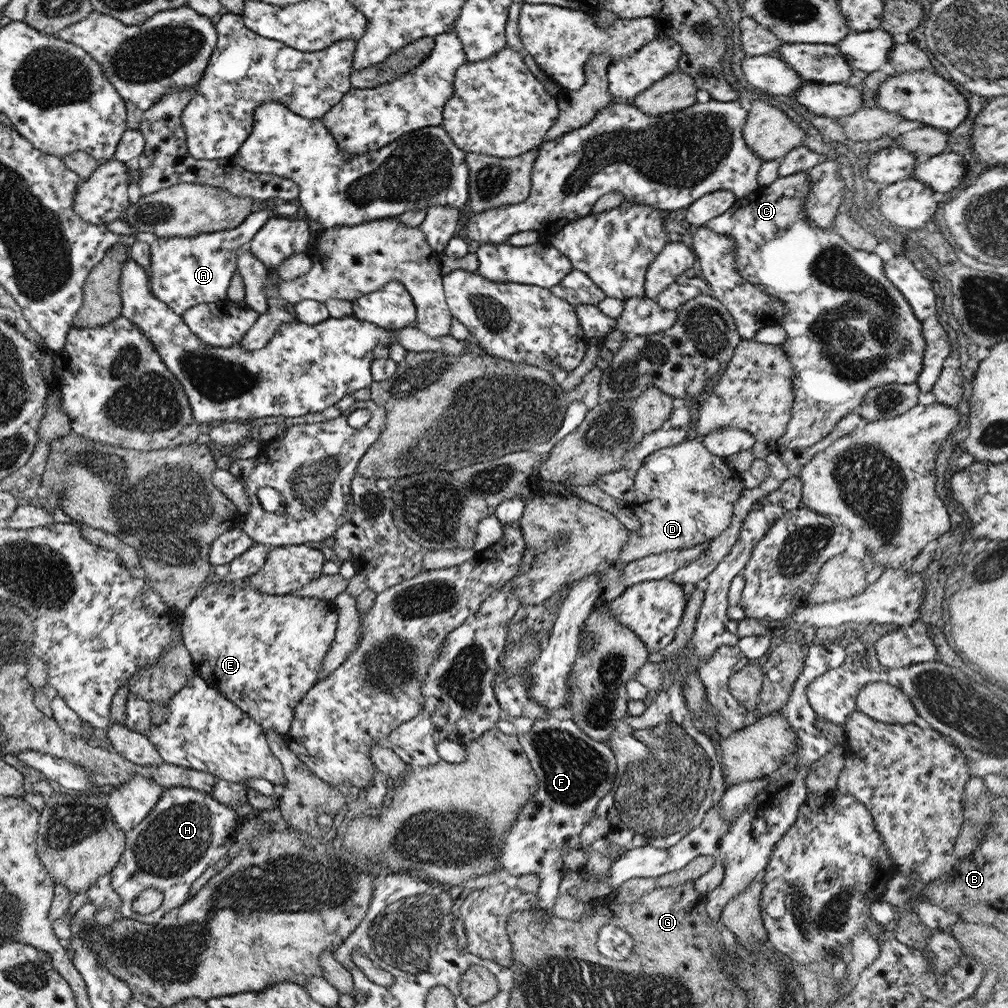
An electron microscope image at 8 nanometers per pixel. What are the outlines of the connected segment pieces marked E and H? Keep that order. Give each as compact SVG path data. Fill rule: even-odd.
M246 579L240 582L228 583L222 580L218 583L211 583L205 585L199 596L196 596L190 604L183 610L183 620L181 622L182 638L186 650L190 653L194 670L202 677L209 685L228 699L230 702L240 707L244 713L248 714L250 718L258 723L264 732L276 731L280 735L285 736L290 731L292 719L294 716L294 708L296 704L300 703L304 695L318 683L318 674L322 670L322 660L326 658L332 642L334 642L334 634L338 628L338 613L334 609L333 599L315 599L310 596L294 596L292 595L270 595L258 592L254 588L248 586Z
M170 788L158 799L148 817L125 836L125 850L116 866L110 872L112 878L110 885L122 900L120 914L123 918L136 920L144 924L155 924L172 910L177 910L182 904L186 904L190 898L190 887L197 878L209 867L224 859L232 846L238 824L244 822L248 815L253 815L253 809L246 806L245 809L238 809L226 806L212 799L211 794L198 792L192 788ZM155 887L164 893L162 905L152 914L138 914L132 910L132 902L146 888Z

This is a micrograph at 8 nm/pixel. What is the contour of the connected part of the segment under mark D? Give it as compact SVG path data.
M699 439L652 452L635 476L636 495L628 503L638 516L640 528L630 533L619 562L634 562L650 554L692 548L710 542L732 523L734 503L744 492L741 473L710 453Z

